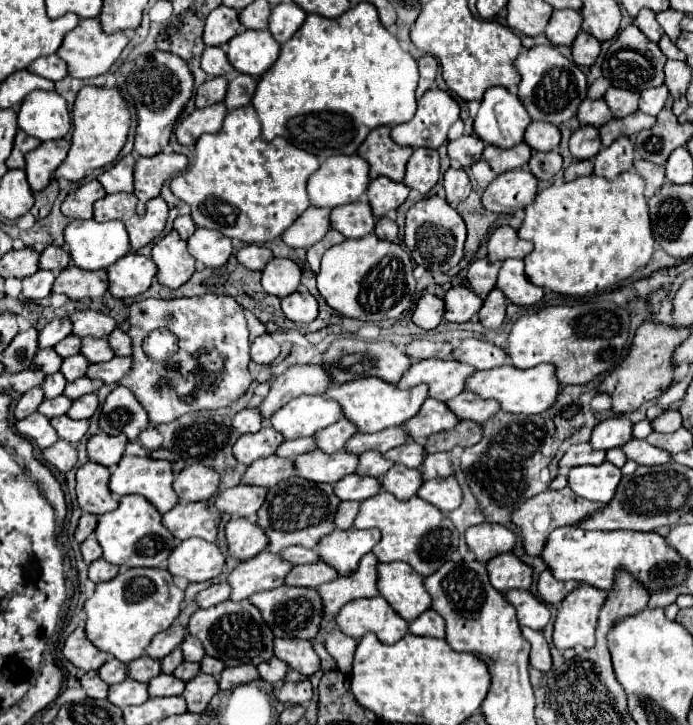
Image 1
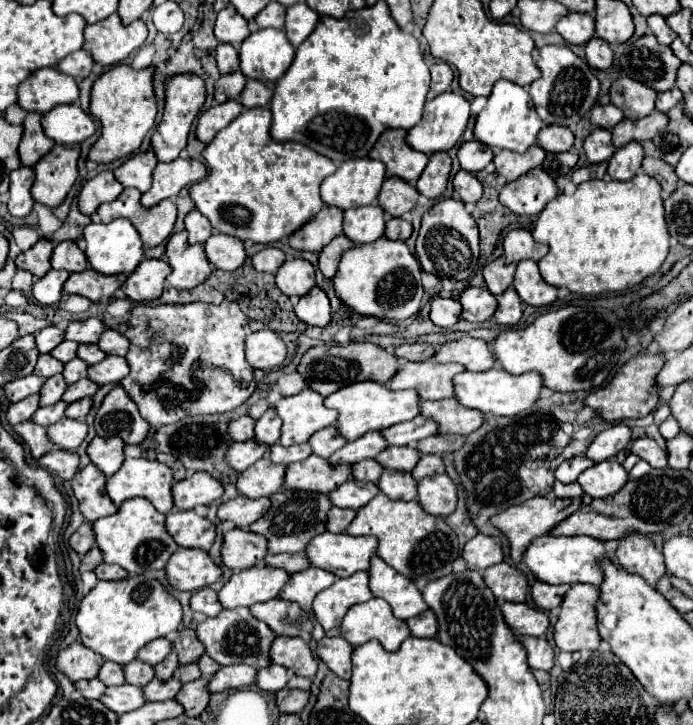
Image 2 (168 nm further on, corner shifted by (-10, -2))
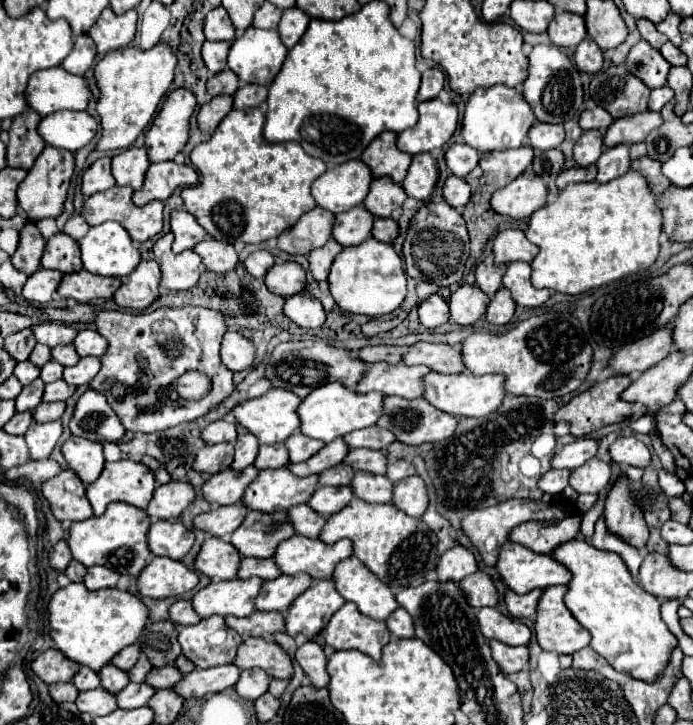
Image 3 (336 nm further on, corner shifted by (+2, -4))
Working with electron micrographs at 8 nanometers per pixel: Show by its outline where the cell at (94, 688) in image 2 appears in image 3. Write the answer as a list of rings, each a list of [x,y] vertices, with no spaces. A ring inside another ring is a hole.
[[[56,683],[56,685],[48,685],[48,693],[54,701],[76,701],[78,697],[78,689],[72,683]]]

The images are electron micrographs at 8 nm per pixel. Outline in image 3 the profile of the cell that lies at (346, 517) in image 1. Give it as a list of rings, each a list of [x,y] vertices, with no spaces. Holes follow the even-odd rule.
[[[296,505],[296,507],[288,509],[288,517],[292,519],[292,527],[296,529],[296,535],[300,533],[310,539],[316,539],[326,523],[326,519],[322,515],[318,515],[316,511],[308,509],[308,505]]]

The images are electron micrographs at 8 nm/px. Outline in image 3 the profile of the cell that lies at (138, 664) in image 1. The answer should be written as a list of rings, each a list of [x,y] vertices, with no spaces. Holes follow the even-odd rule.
[[[106,665],[104,669],[100,669],[98,677],[100,677],[100,685],[110,693],[118,693],[120,689],[124,689],[128,685],[128,675],[124,671],[116,669],[114,665]]]

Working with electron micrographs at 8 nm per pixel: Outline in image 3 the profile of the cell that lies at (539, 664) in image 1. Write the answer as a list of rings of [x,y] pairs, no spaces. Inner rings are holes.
[[[488,641],[492,659],[498,663],[502,673],[518,673],[528,665],[528,647],[508,647],[500,641]]]

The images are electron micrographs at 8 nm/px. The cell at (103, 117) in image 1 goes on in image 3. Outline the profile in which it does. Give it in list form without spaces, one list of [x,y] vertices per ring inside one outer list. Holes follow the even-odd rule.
[[[156,43],[152,49],[140,47],[124,47],[116,49],[114,53],[104,55],[96,65],[96,81],[102,91],[96,111],[102,119],[102,137],[98,141],[98,149],[114,151],[130,147],[136,137],[144,131],[150,123],[152,115],[164,93],[168,91],[174,69],[176,69],[176,55],[168,43]]]

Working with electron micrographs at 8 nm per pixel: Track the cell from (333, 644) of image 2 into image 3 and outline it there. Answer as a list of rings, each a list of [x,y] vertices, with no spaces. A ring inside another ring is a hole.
[[[308,641],[296,651],[296,663],[304,669],[306,677],[310,679],[312,687],[320,689],[328,685],[328,673],[326,673],[326,655],[324,649],[316,641]]]

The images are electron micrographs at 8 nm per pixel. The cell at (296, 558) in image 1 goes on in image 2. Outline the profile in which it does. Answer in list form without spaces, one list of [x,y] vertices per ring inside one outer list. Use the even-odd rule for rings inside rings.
[[[294,553],[294,555],[266,555],[264,559],[266,565],[272,565],[272,567],[280,567],[280,569],[286,569],[288,573],[298,573],[298,571],[304,571],[310,567],[308,563],[308,557],[304,553]]]

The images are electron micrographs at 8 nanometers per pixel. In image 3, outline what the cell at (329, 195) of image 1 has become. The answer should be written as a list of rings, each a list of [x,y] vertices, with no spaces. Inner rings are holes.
[[[346,161],[328,169],[312,183],[312,197],[316,203],[330,213],[344,213],[348,209],[334,207],[356,207],[364,201],[370,189],[370,169],[364,161]]]

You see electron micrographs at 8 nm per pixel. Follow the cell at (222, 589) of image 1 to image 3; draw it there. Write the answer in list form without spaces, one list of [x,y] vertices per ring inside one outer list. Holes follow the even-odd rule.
[[[176,601],[170,607],[170,621],[176,625],[196,625],[200,617],[194,613],[190,601]]]

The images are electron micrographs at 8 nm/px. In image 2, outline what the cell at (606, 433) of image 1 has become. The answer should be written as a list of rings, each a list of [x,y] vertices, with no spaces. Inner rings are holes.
[[[618,423],[618,425],[612,425],[612,427],[604,429],[600,435],[596,435],[584,455],[590,457],[592,461],[600,463],[600,461],[606,461],[606,459],[614,457],[616,453],[628,449],[630,445],[632,445],[630,427]]]

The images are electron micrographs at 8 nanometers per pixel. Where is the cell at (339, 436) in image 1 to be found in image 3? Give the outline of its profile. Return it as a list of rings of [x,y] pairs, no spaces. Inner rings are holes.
[[[292,433],[292,437],[288,437],[288,441],[284,443],[288,447],[290,453],[290,463],[300,463],[310,459],[316,451],[320,451],[324,447],[322,441],[304,437],[302,433]]]

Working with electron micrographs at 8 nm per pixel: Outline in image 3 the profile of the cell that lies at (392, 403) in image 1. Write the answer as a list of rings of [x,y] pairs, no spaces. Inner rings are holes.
[[[338,383],[322,385],[320,389],[314,389],[308,397],[304,397],[296,409],[300,417],[300,431],[306,437],[330,443],[350,431],[374,425],[382,415],[382,399],[382,393],[354,393],[352,389]]]

